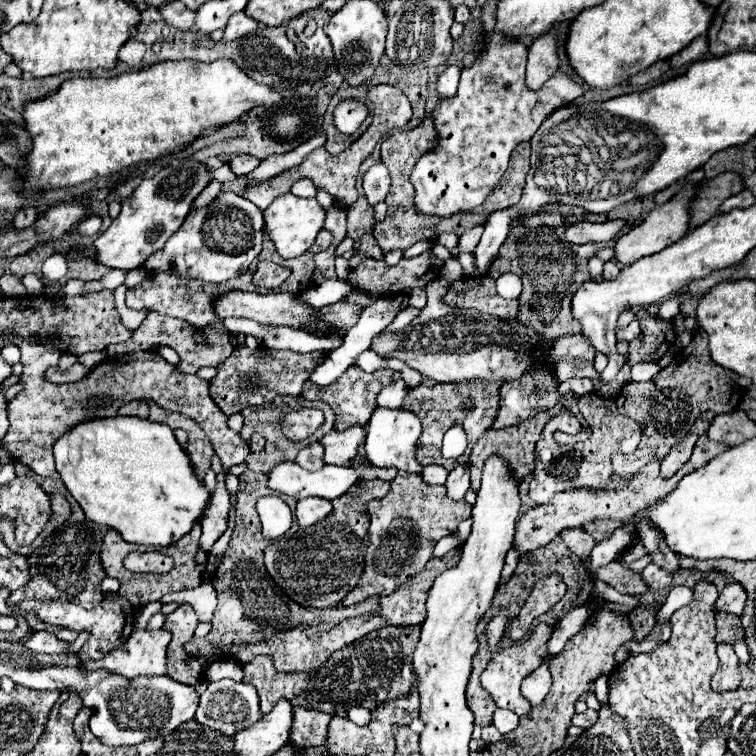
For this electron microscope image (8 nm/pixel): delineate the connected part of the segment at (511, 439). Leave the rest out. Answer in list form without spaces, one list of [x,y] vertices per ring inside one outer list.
[[[547,410],[547,412],[539,412],[537,416],[531,416],[527,420],[523,420],[521,424],[517,426],[511,426],[511,428],[501,428],[501,430],[487,430],[483,432],[483,436],[477,440],[477,444],[473,446],[473,452],[471,452],[471,462],[469,462],[469,468],[471,468],[471,488],[477,490],[479,488],[479,482],[481,482],[481,468],[483,468],[483,460],[489,456],[489,454],[501,454],[509,466],[513,468],[515,476],[519,476],[519,480],[523,480],[523,476],[531,474],[533,468],[535,468],[535,442],[539,440],[539,434],[543,430],[543,426],[547,424],[547,420],[553,416],[553,410]]]

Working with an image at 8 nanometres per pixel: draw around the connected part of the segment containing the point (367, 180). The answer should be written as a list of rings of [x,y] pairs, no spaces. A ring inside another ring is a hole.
[[[383,162],[371,166],[363,176],[363,190],[371,206],[383,202],[389,194],[389,172]]]

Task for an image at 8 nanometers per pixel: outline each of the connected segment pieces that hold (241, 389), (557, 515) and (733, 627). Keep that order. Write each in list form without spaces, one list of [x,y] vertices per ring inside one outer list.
[[[261,350],[261,352],[255,352],[255,358],[257,358],[257,364],[255,368],[251,368],[251,364],[245,366],[243,362],[243,368],[239,366],[239,358],[241,358],[241,352],[233,352],[231,354],[231,366],[229,366],[229,360],[225,360],[223,364],[217,366],[217,376],[211,380],[211,386],[209,386],[209,392],[211,392],[211,398],[213,402],[227,414],[237,414],[249,406],[263,406],[263,404],[269,404],[275,396],[299,396],[301,394],[301,388],[309,376],[309,372],[325,358],[325,352],[309,352],[309,354],[297,354],[297,352],[291,352],[291,350]]]
[[[703,434],[703,436],[699,436],[699,440],[695,444],[695,450],[693,450],[689,462],[673,478],[669,478],[669,480],[661,480],[661,476],[659,476],[659,460],[653,460],[631,482],[623,482],[619,478],[613,478],[611,484],[609,484],[609,488],[601,490],[601,492],[595,492],[595,490],[577,490],[577,488],[567,490],[567,492],[559,492],[559,494],[555,494],[555,498],[549,504],[535,506],[535,508],[527,510],[521,516],[521,520],[517,522],[513,548],[519,552],[519,556],[523,556],[523,554],[527,554],[527,552],[531,552],[535,548],[547,546],[565,528],[579,528],[583,522],[589,522],[589,520],[595,520],[595,518],[629,520],[639,508],[645,508],[645,506],[657,502],[659,498],[667,496],[671,490],[675,490],[675,486],[679,484],[679,480],[685,474],[689,474],[689,472],[705,466],[709,460],[713,460],[717,454],[721,454],[725,450],[727,450],[725,444],[713,442],[713,440],[707,438],[707,434]]]
[[[717,612],[717,636],[715,636],[715,640],[717,640],[717,644],[721,644],[721,642],[735,644],[735,642],[743,640],[741,618],[731,616],[727,612]]]

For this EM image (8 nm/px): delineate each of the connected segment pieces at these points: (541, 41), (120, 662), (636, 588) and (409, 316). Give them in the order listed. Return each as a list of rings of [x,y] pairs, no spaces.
[[[555,34],[539,36],[529,48],[527,60],[527,78],[525,84],[537,92],[553,74],[557,72],[557,54],[555,54]]]
[[[135,630],[129,640],[109,652],[99,661],[83,664],[85,670],[104,668],[125,676],[127,680],[135,680],[137,676],[159,676],[167,674],[167,646],[171,634],[167,630]]]
[[[611,562],[599,568],[599,572],[595,572],[593,576],[611,584],[621,594],[645,594],[649,590],[647,584],[643,584],[641,574],[631,570],[629,566],[623,566],[621,562]]]
[[[407,306],[403,312],[399,312],[399,316],[393,320],[393,324],[389,324],[383,332],[391,332],[391,328],[393,330],[403,330],[415,316],[419,314],[419,310],[417,308],[411,308],[411,306]]]

